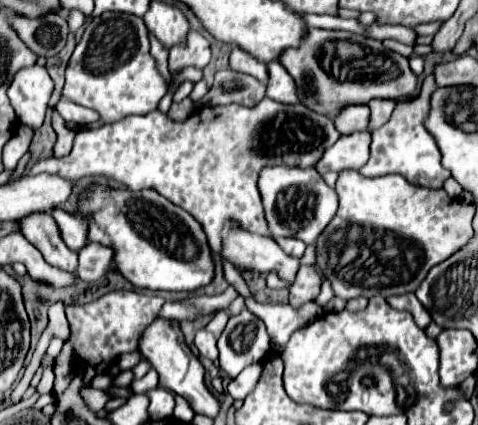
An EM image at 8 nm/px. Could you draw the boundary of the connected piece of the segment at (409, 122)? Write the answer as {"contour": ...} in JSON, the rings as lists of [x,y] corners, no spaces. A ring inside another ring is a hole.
{"contour":[[[428,73],[428,75],[422,75],[422,91],[416,99],[398,101],[390,121],[386,125],[382,125],[382,129],[376,129],[372,133],[370,159],[364,167],[358,169],[360,175],[380,177],[380,175],[388,175],[388,173],[400,173],[414,185],[432,187],[432,189],[442,187],[442,183],[450,177],[450,171],[442,167],[440,149],[424,125],[424,121],[430,113],[430,97],[432,97],[430,93],[434,93],[436,89],[438,89],[438,85],[436,85],[434,77]]]}

